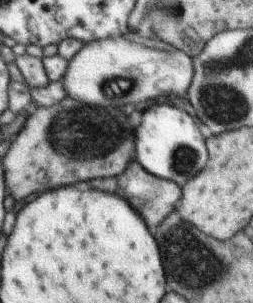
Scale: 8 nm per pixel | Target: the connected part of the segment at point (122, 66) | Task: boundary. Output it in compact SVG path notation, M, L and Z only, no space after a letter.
M117 37L83 45L68 62L62 81L69 98L87 106L117 110L126 104L161 98L164 92L186 97L193 75L192 58L187 53L179 49L166 52Z

